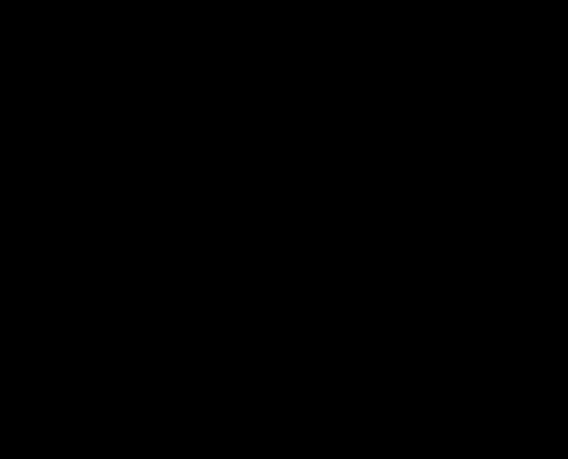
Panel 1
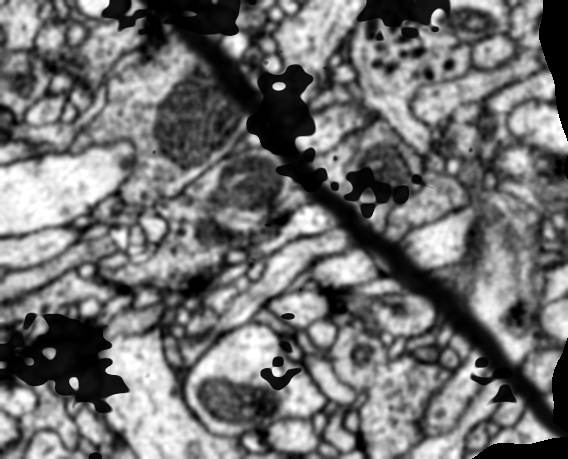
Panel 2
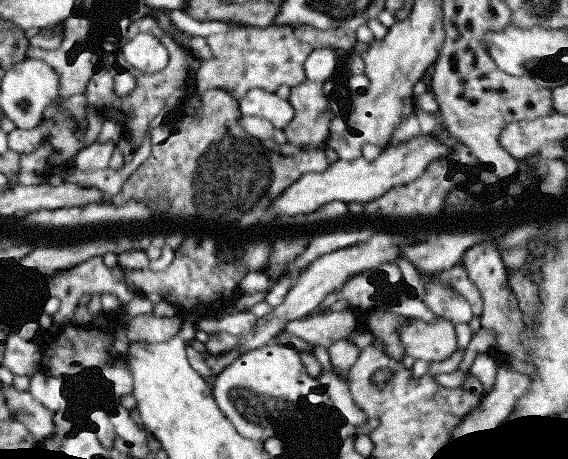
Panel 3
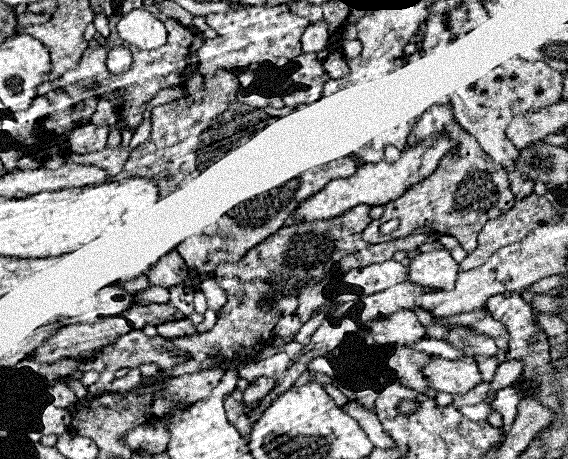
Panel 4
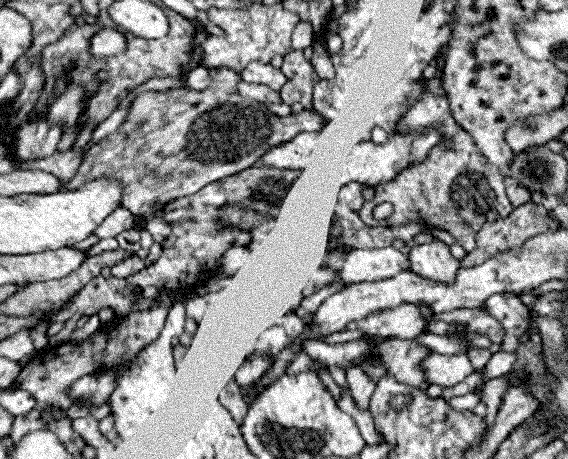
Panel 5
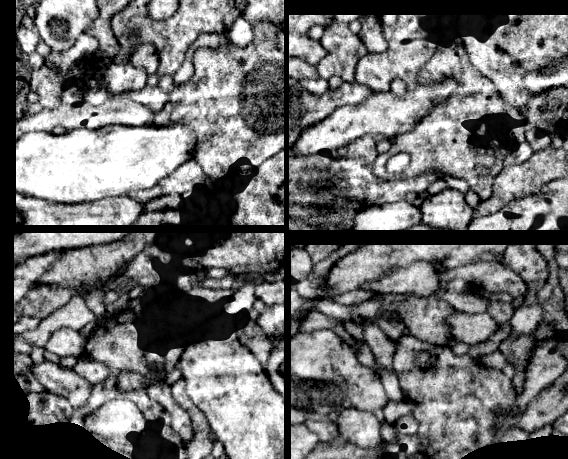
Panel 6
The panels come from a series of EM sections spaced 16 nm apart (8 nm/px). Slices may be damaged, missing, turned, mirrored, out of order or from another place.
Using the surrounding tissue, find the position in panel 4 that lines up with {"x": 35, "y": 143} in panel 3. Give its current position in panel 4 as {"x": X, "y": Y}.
{"x": 29, "y": 126}

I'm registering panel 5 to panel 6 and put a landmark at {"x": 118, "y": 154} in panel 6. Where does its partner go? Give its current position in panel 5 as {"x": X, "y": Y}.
{"x": 42, "y": 218}

